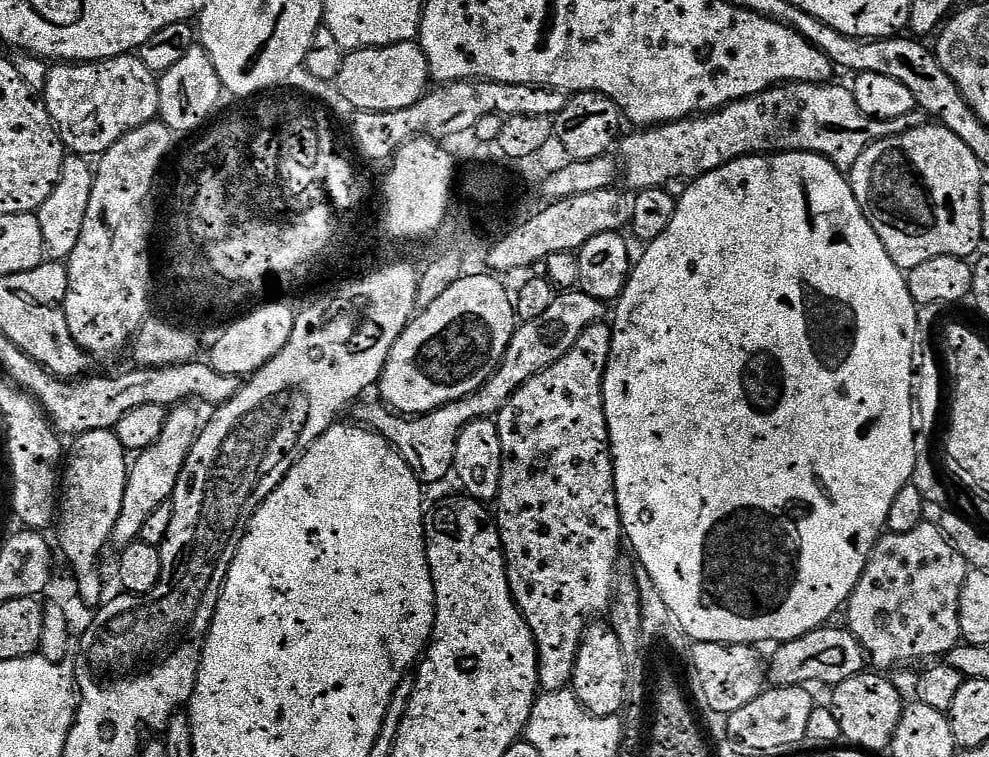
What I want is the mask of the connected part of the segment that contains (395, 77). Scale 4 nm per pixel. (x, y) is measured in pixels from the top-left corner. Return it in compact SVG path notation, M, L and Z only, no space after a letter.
M411 40L385 48L359 48L343 57L334 83L357 112L405 110L429 91L428 59L419 43Z

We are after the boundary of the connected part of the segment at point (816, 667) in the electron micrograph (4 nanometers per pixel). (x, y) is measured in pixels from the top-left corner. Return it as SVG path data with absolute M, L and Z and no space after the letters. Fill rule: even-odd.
M825 626L816 628L802 638L785 640L780 648L766 664L766 676L777 688L795 688L797 686L813 686L812 684L828 684L835 686L846 682L846 678L854 678L865 671L866 657L859 642L851 632L843 627Z

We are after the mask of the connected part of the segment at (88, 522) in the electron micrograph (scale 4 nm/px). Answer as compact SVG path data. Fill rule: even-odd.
M113 429L90 431L89 434L80 435L73 439L73 444L69 454L67 451L66 454L66 465L65 472L62 476L62 491L60 494L60 499L58 502L58 517L56 520L56 531L58 530L58 542L60 544L61 550L64 552L65 558L70 562L73 570L76 572L76 582L78 584L78 589L76 589L76 594L79 598L83 600L90 607L97 607L102 601L102 578L99 574L98 564L100 562L100 552L105 546L109 545L109 542L112 539L112 534L114 526L117 524L118 518L121 516L122 510L122 498L125 497L125 482L128 480L128 458L124 451L124 447L121 442L118 441L116 433Z

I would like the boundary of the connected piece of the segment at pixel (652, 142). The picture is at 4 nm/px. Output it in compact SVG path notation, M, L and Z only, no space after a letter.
M829 82L827 84L782 84L766 90L757 96L727 104L717 112L703 116L689 116L686 120L675 120L673 124L657 124L643 130L632 130L619 141L618 160L622 165L622 180L632 187L633 193L647 188L662 188L671 185L671 180L691 182L699 176L710 174L731 160L743 156L771 154L774 152L813 152L825 156L827 160L841 170L851 170L854 162L862 158L864 151L874 142L894 138L911 128L919 128L922 116L919 111L909 116L893 120L875 120L862 110L858 110L858 102L854 98L851 87Z

